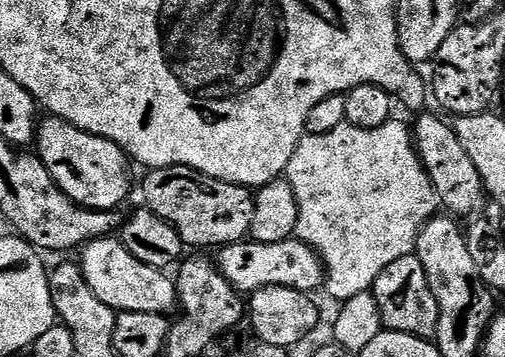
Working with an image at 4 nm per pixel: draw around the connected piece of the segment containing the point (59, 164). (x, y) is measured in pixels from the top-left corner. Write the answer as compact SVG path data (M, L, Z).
M47 115L40 120L37 155L45 163L60 191L86 209L118 210L118 205L131 193L133 165L120 145L93 135L65 119Z

